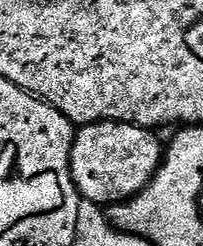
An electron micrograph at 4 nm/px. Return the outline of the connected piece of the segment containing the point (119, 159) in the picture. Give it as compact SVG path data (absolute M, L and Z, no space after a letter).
M102 120L99 124L83 124L74 133L74 145L70 155L70 173L78 188L79 197L94 204L109 206L121 204L123 200L138 195L150 185L164 159L163 141L158 141L159 133L135 124L121 124L115 120Z

